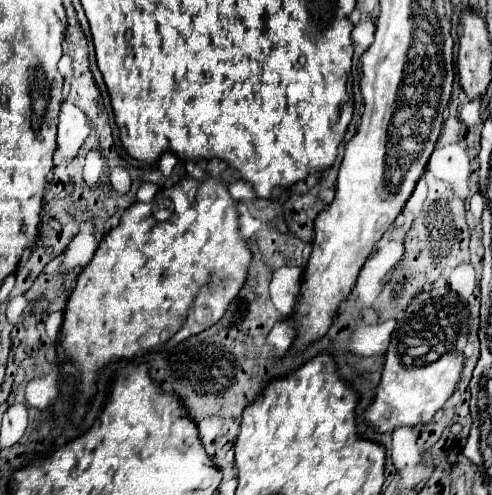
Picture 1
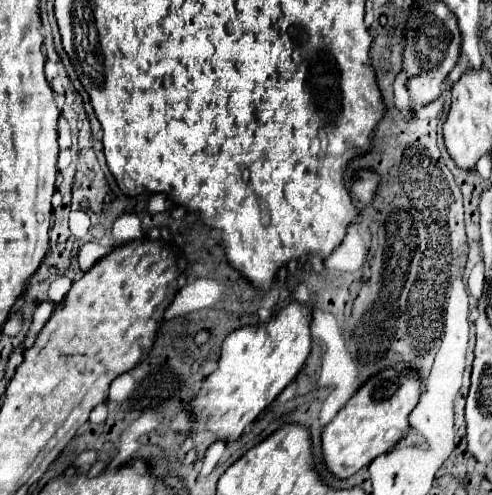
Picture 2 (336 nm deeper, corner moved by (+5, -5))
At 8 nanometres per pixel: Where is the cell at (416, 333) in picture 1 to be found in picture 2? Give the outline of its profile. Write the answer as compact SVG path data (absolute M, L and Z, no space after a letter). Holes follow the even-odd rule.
M384 369L368 379L322 429L322 457L326 469L338 479L348 479L378 455L388 453L408 429L408 415L418 399L420 381L410 379L404 371Z

